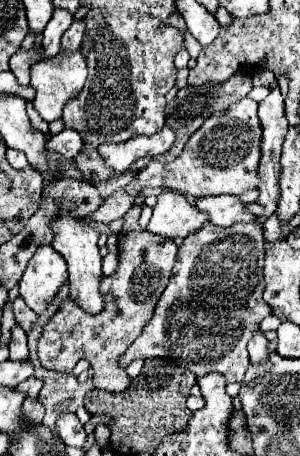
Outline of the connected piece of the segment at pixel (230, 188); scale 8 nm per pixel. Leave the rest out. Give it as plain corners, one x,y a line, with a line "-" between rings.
244,98
232,108
224,112
216,112
204,120
204,124
190,136
184,152
172,164
160,164
152,160
144,170
136,174
136,178
122,190
104,198
100,208
84,218
84,222
112,222
122,218
134,204
136,196
144,188
170,188
188,196
218,196
218,194
244,194
248,190
260,188
260,178
256,166
260,164
260,120
258,120
258,104
250,98

